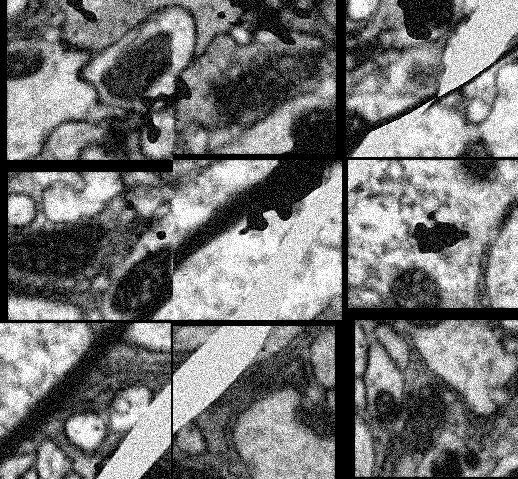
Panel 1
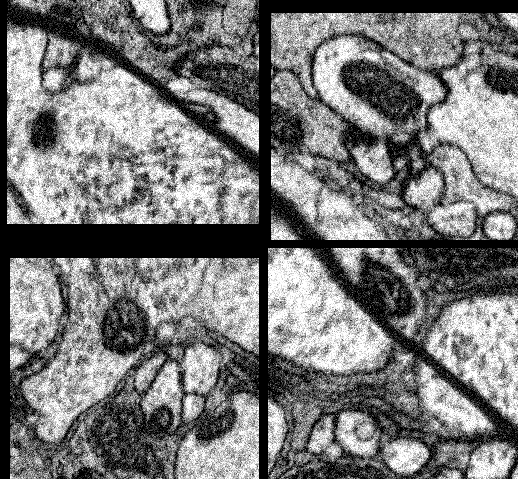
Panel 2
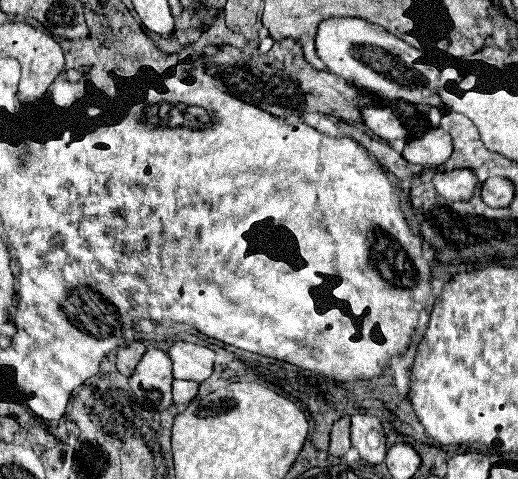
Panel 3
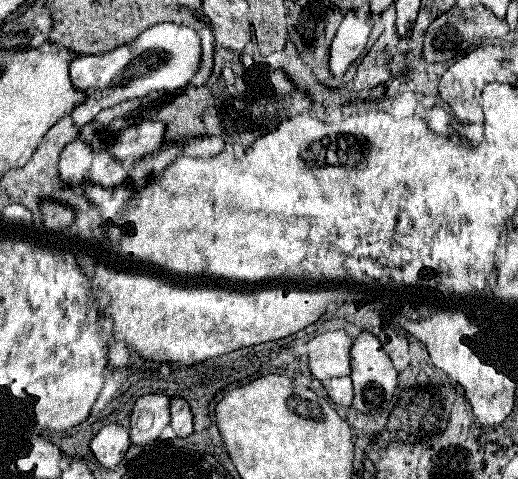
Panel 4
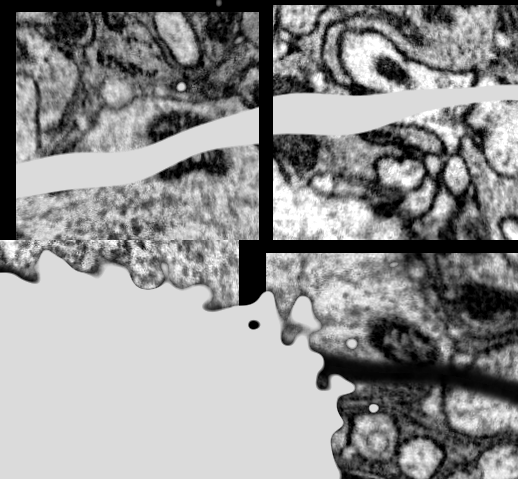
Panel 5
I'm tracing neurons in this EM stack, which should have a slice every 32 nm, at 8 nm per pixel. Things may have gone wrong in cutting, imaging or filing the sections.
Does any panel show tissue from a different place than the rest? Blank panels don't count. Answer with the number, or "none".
none

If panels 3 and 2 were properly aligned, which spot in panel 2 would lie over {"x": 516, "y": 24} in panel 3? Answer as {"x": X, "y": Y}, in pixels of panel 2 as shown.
{"x": 502, "y": 31}

